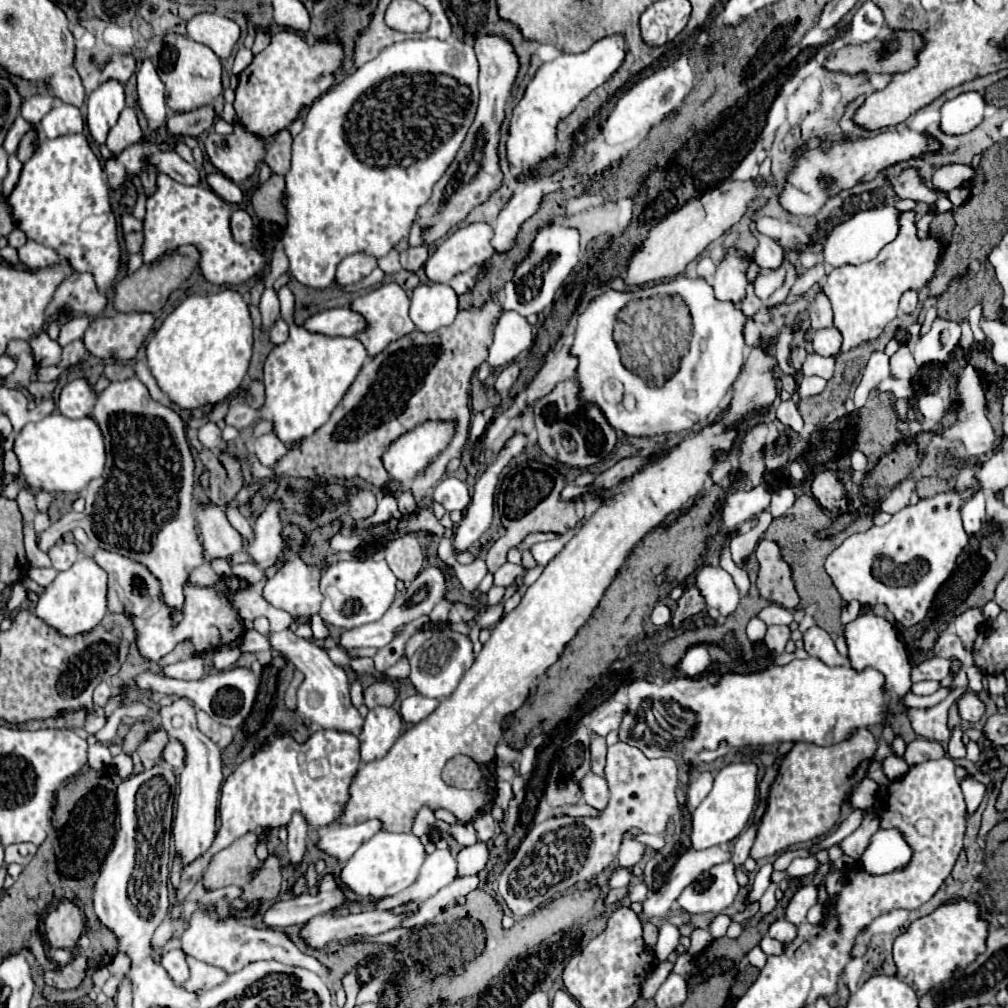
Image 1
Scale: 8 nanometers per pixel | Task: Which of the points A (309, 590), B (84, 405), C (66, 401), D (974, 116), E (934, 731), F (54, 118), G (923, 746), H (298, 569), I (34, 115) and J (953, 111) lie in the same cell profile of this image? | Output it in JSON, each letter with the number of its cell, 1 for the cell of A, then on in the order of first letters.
{"A":1,"B":2,"C":2,"D":3,"E":4,"F":5,"G":6,"H":1,"I":7,"J":3}

